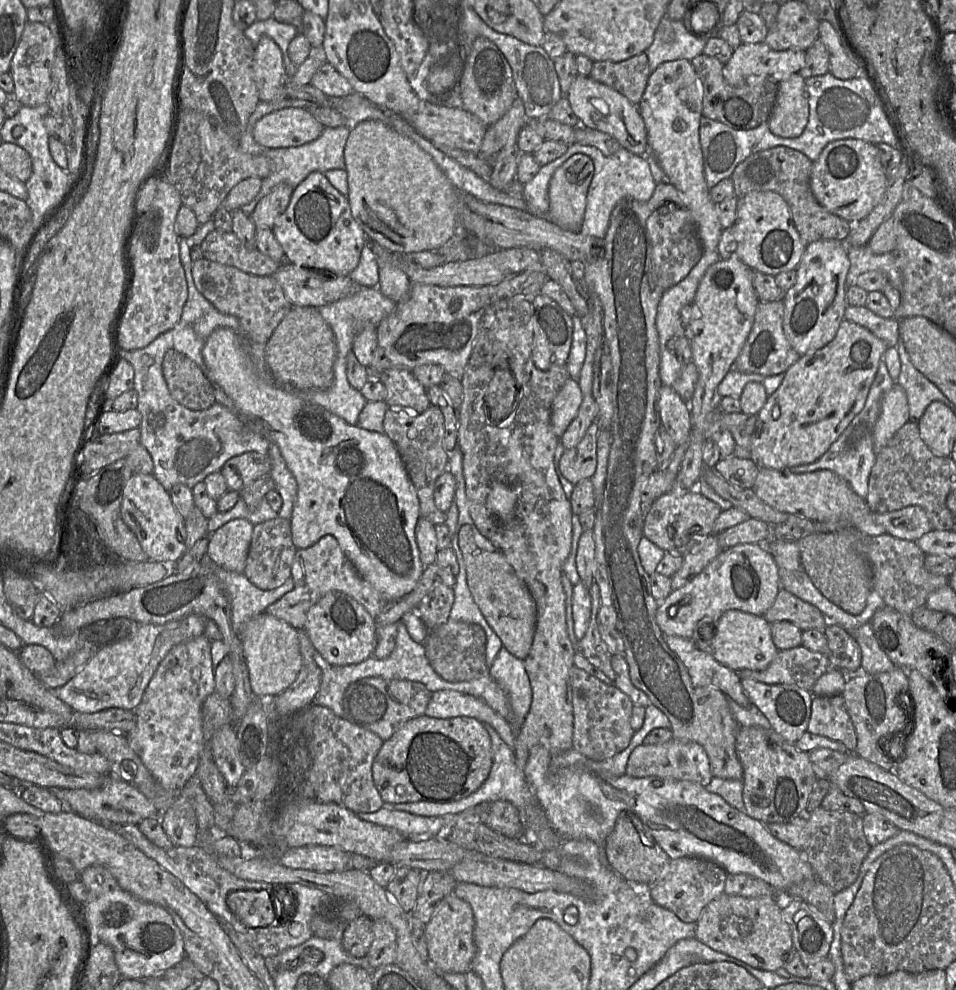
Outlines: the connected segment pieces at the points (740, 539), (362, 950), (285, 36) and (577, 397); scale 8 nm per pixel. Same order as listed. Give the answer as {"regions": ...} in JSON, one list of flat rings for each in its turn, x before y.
{"regions":[[[749,517,746,521,718,534,718,542,724,550,738,544,763,543,772,537,772,526]],[[361,914,342,933,342,946,356,958,365,957,373,940,372,919]],[[274,18,267,20,256,20,246,30,243,31,248,40,256,45,261,37,268,36,280,48,283,58,283,66,288,77,292,77,296,70,288,55,288,47,291,40,299,33,301,29,290,24,281,23]],[[568,378,561,387,551,406,550,424,559,438,576,417,583,401,583,394,577,380]]]}

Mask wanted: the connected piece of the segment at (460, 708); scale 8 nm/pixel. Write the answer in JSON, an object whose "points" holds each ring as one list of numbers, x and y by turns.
{"points":[[440,690,432,693,425,714,432,718,455,717,475,718,483,724,491,725,501,739,514,748,515,726,494,711,482,699,453,690]]}

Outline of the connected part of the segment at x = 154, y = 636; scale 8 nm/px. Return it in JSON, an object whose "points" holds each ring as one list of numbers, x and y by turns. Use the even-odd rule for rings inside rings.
{"points":[[189,615,181,620,164,624,142,624,133,628,125,637,102,645,92,659,64,686,53,690,54,695,74,711,95,713,110,708,134,710,154,676,158,666,176,645,203,634,209,619,203,615]]}

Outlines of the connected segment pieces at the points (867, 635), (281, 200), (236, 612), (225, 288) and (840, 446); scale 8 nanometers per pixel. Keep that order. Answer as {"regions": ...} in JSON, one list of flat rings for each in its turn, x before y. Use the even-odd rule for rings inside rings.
{"regions":[[[871,621,857,628,850,635,856,640,861,650,860,671,862,673,876,674,895,668,893,662,879,646,871,626]],[[279,185,261,198,251,215,255,226,272,229,277,218,287,209,292,191,288,185]],[[213,562,214,571,218,579,220,580,224,592,229,600,230,608,231,608,231,623,234,630,240,633,241,638,241,630,244,624,251,617,264,613,266,608,279,600,283,595,292,591,294,588,293,578,288,578,280,587,273,590,261,590,253,585,244,573,237,573,228,571,222,567,217,566]],[[205,258,193,262,192,276,197,290,218,311,237,317,242,332,259,344,266,345,274,330,293,306,272,276,254,276,236,267]],[[882,359,863,409,853,418,840,437,822,457,810,464,791,467,790,471,799,474,818,470,830,470,845,479,858,496,866,499,869,476,877,459,877,454,873,450,873,431,880,415,882,397,894,384,896,382,889,375,887,366]]]}

